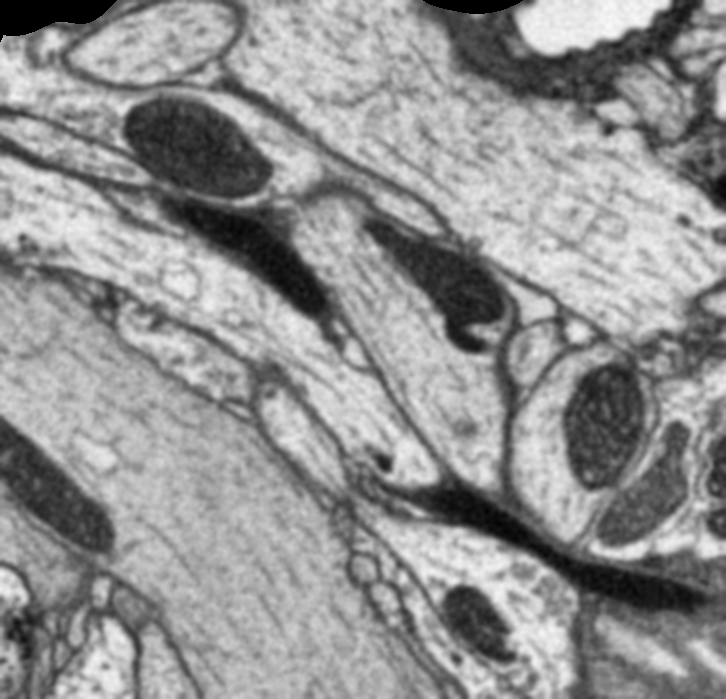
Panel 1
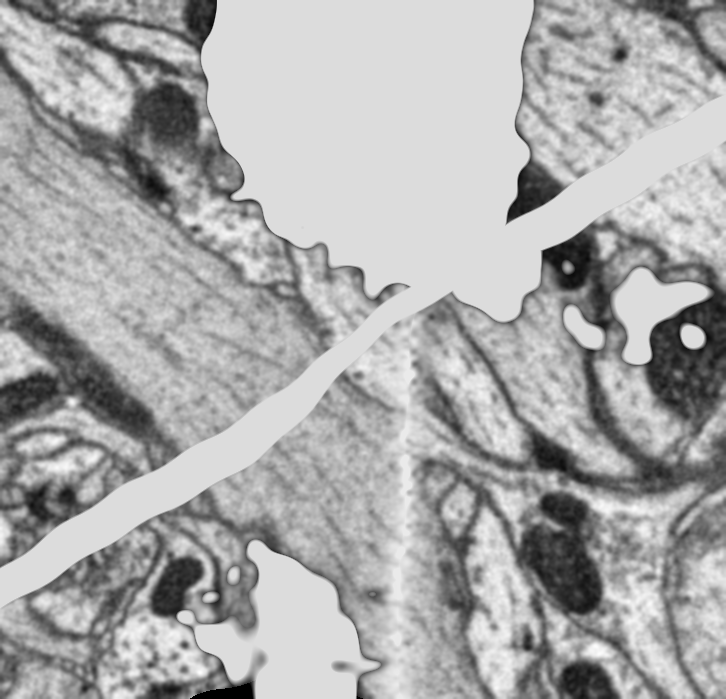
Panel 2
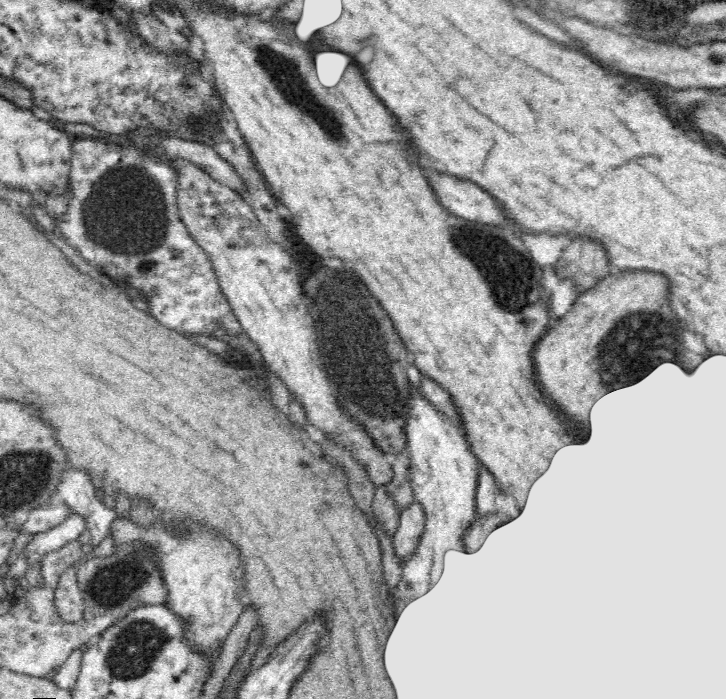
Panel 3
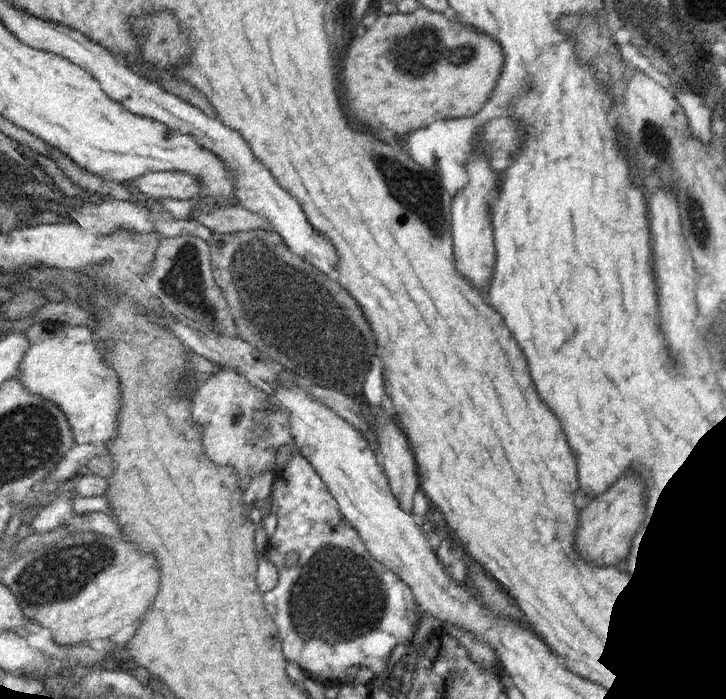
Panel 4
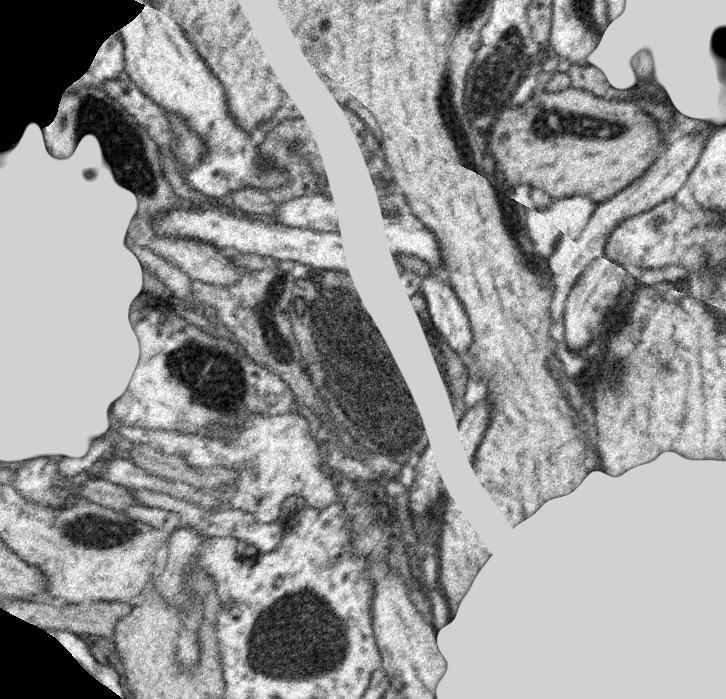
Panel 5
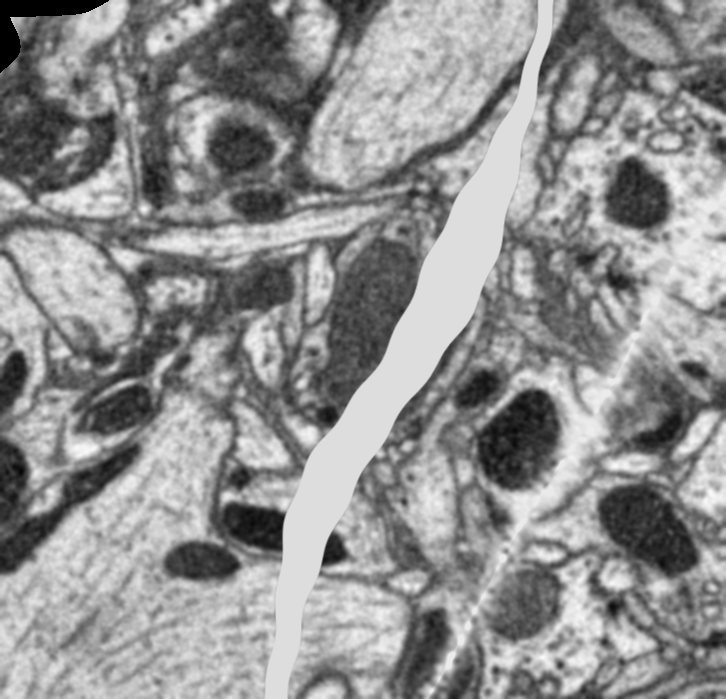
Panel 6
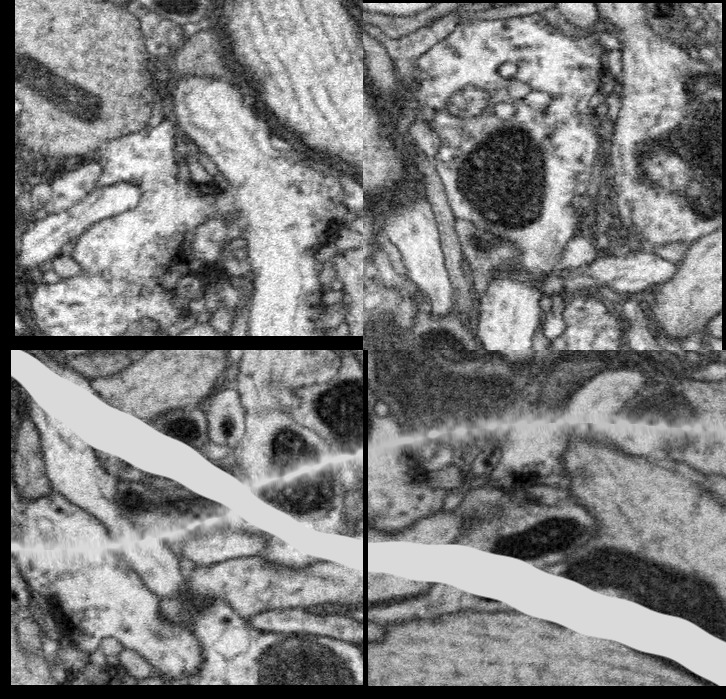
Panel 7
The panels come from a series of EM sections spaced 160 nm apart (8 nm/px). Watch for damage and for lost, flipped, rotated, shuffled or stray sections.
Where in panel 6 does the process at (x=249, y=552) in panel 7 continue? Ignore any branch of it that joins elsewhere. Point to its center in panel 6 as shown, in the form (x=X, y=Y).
(x=629, y=463)

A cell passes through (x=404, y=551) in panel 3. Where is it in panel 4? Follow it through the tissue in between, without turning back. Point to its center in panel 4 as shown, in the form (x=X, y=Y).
(x=158, y=186)

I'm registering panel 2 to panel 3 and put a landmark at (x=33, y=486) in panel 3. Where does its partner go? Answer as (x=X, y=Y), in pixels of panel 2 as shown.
(x=66, y=396)

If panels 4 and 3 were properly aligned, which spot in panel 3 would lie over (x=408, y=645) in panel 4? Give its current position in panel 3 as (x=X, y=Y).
(x=106, y=130)

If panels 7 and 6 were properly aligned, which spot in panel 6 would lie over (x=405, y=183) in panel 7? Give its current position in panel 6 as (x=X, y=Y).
(x=340, y=138)

